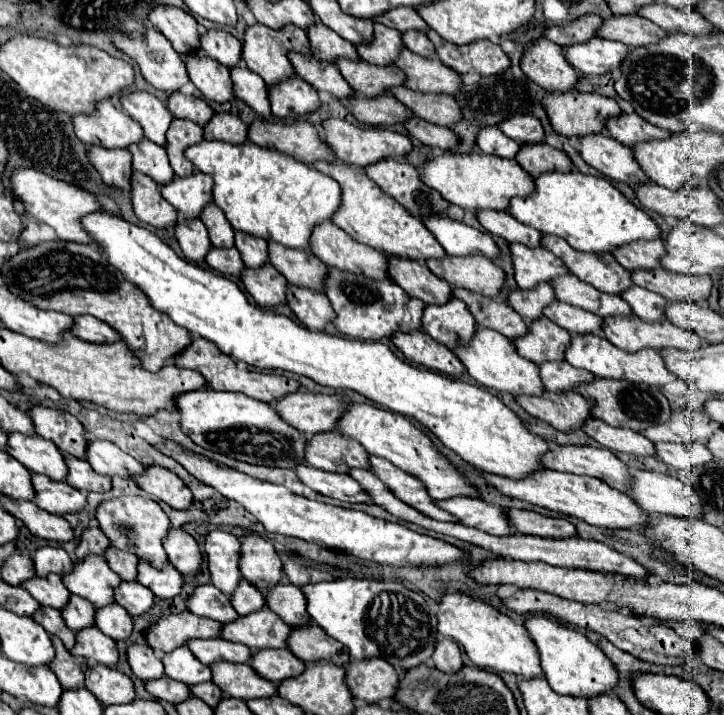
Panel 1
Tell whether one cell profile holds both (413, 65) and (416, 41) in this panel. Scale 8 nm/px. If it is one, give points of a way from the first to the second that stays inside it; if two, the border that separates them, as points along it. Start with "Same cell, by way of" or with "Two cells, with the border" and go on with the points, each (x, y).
Two cells, with the border (405, 47), (408, 47), (412, 52), (414, 52), (414, 54), (417, 54), (418, 56), (427, 59), (437, 59)

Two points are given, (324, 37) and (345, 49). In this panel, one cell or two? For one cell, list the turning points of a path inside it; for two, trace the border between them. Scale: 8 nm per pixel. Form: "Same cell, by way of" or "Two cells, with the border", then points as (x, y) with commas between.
Same cell, by way of (337, 43)

